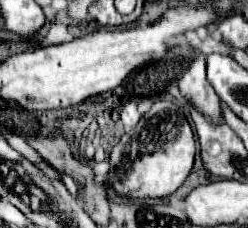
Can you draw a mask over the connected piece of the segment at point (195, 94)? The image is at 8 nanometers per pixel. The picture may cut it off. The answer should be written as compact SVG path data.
M195 53L187 71L179 79L179 89L183 91L183 99L191 101L199 111L203 111L207 117L219 121L221 119L221 101L215 95L215 89L211 83L207 83L205 77L205 55Z

